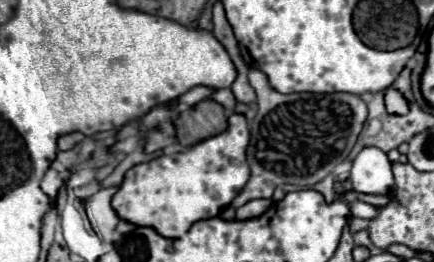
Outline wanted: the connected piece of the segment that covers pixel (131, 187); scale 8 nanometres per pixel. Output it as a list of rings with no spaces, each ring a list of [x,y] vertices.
[[[231,114],[227,132],[223,132],[219,136],[213,136],[209,140],[203,140],[187,152],[177,152],[177,154],[171,154],[171,156],[163,154],[163,156],[159,156],[151,162],[133,166],[127,172],[127,180],[123,180],[117,194],[113,196],[111,204],[113,204],[115,212],[119,214],[119,218],[129,220],[137,226],[151,226],[165,238],[179,238],[197,220],[217,216],[225,206],[231,204],[231,200],[237,196],[237,192],[245,186],[245,182],[249,180],[249,164],[245,160],[247,144],[249,144],[247,118],[243,114]]]

